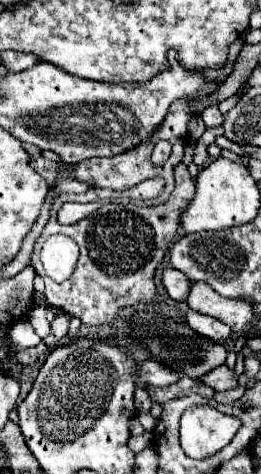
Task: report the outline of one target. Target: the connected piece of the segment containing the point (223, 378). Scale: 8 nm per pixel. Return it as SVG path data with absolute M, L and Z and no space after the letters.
M221 366L221 368L215 368L213 372L205 374L205 378L201 378L201 382L209 388L213 388L215 392L221 392L221 390L231 390L237 386L237 376L227 368L227 366Z

